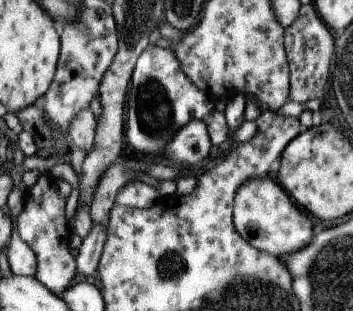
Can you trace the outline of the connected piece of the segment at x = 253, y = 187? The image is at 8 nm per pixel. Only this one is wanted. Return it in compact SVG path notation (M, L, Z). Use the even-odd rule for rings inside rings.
M260 177L238 185L234 191L231 217L233 227L242 240L280 260L311 242L312 222L316 222L289 199L276 179Z

